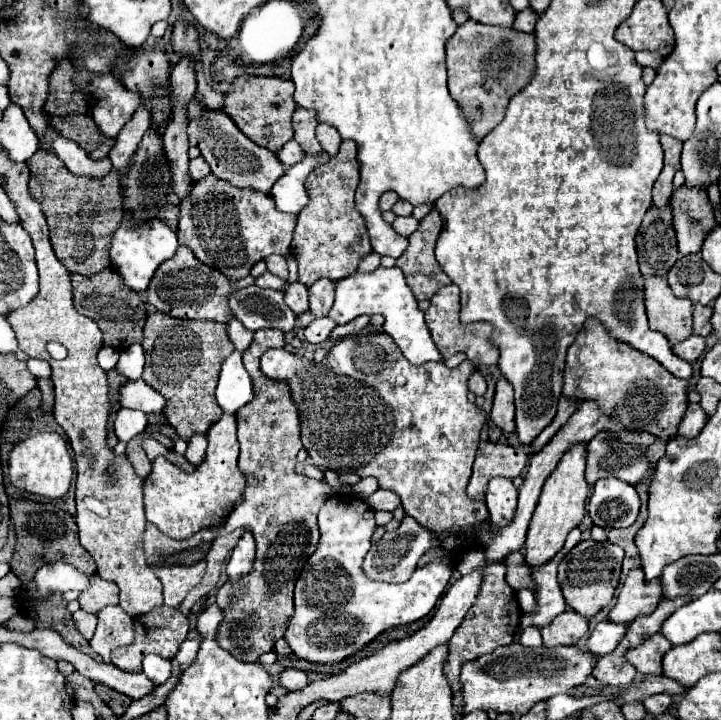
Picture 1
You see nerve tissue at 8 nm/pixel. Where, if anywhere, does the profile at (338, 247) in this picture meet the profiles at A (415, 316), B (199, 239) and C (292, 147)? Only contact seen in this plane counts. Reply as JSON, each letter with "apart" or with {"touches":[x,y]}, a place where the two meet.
{"A":{"touches":[347,276]},"B":{"touches":[293,234]},"C":"apart"}

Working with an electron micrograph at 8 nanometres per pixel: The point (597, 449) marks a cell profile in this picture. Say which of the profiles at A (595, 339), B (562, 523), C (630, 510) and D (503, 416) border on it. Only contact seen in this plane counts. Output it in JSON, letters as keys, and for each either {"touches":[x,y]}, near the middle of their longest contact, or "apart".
{"A":{"touches":[623,425]},"B":{"touches":[585,466]},"C":{"touches":[614,478]},"D":"apart"}

